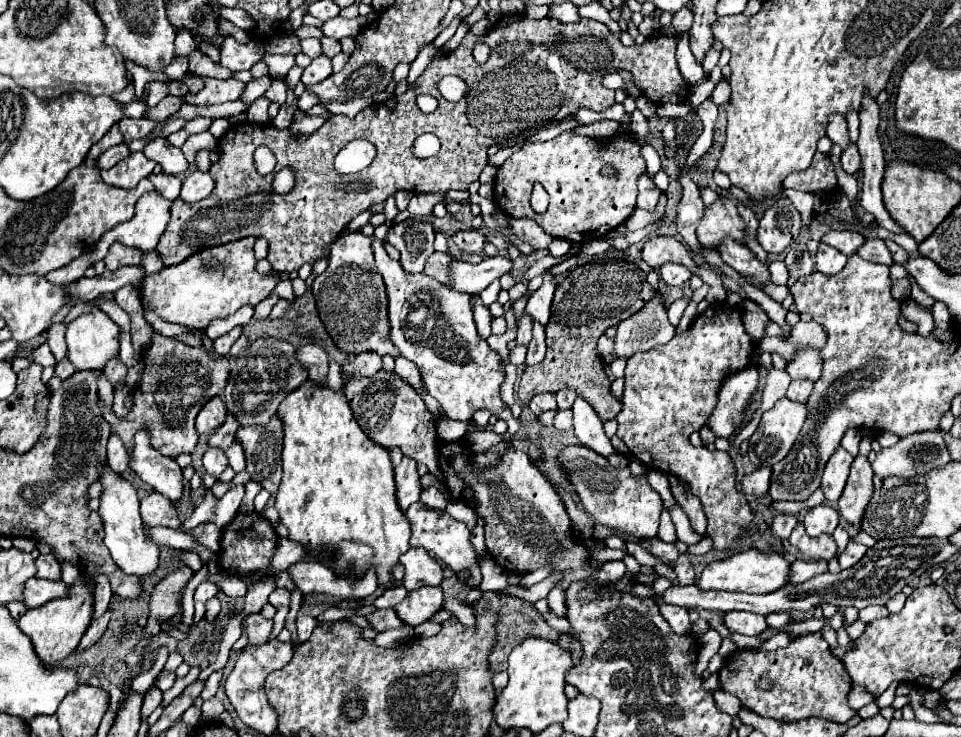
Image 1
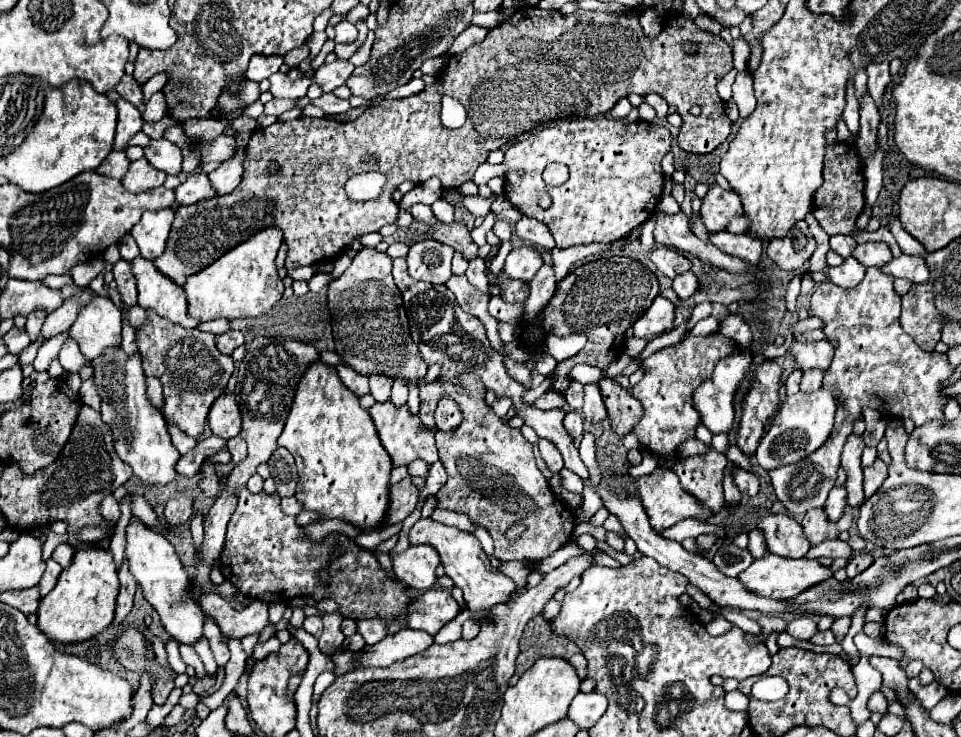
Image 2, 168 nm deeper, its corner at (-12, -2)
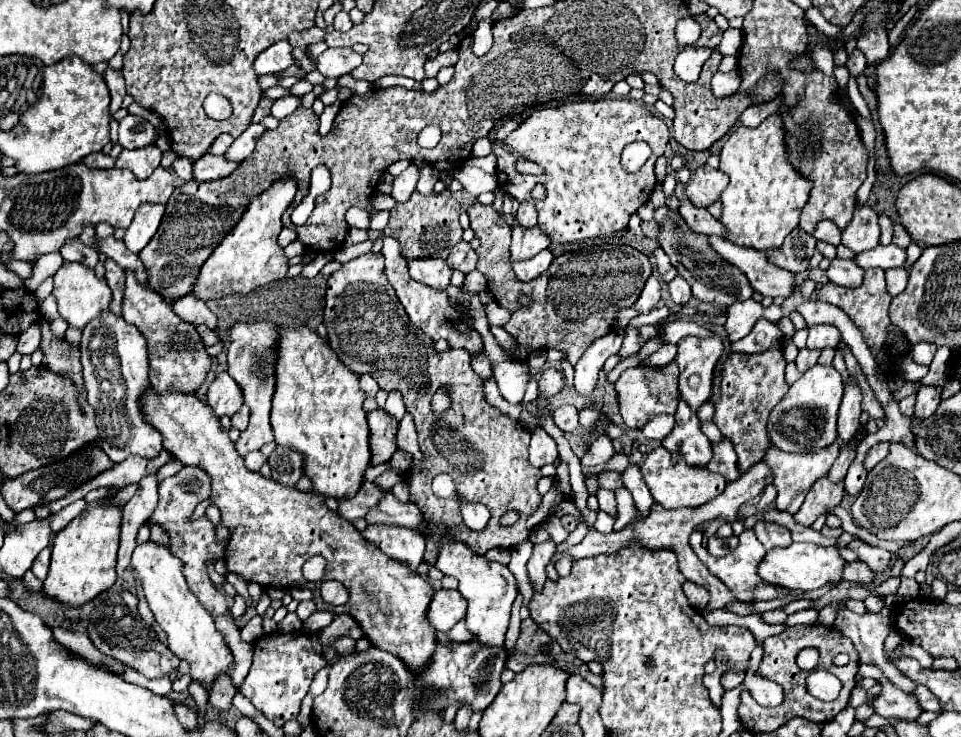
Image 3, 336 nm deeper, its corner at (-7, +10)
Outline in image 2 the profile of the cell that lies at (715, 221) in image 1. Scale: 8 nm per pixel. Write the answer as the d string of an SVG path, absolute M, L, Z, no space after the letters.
M710 184L706 196L702 198L700 216L708 232L720 232L730 218L742 216L742 202L736 192L722 190L718 184Z

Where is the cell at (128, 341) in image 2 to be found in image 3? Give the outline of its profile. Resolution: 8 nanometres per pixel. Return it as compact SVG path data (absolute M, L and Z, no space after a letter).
M111 258L105 260L105 270L107 270L107 284L113 292L113 300L109 310L117 316L121 316L121 308L123 308L123 290L125 290L125 270L121 266L117 266Z

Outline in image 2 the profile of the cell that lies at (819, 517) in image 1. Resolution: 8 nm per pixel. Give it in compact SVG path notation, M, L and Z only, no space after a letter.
M834 486L830 490L830 494L828 494L828 500L826 500L824 510L826 510L828 518L832 522L836 522L842 516L844 508L846 508L846 490L844 490L844 486Z

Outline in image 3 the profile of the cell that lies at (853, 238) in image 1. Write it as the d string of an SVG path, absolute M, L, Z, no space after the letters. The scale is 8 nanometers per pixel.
M831 220L819 222L819 226L815 228L813 236L815 236L817 240L829 242L829 244L833 244L833 246L839 246L839 244L841 244L841 230L839 230Z

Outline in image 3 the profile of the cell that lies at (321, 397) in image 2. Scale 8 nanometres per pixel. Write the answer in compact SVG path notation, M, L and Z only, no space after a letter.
M285 328L283 330L283 338L279 338L279 362L277 362L277 384L275 384L275 396L273 396L273 410L271 410L271 426L273 426L273 434L275 434L275 442L277 444L285 444L289 448L293 448L295 452L299 452L303 458L305 458L305 464L303 464L303 474L313 482L313 492L317 494L323 494L323 496L331 496L331 498L353 498L361 484L363 484L363 476L365 476L365 470L371 466L371 446L369 446L369 424L367 424L367 416L365 416L365 410L363 410L363 400L365 400L365 392L359 388L359 376L353 374L351 370L347 370L335 356L335 352L331 350L329 342L323 340L321 336L317 336L317 332L311 332L311 330L291 330L291 328Z

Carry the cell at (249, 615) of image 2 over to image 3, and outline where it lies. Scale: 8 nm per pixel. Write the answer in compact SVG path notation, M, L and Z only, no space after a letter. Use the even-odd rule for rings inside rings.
M181 468L175 476L165 478L159 484L159 504L155 508L155 514L151 516L153 522L161 524L169 536L171 536L171 544L169 549L179 560L183 560L185 564L185 578L187 584L191 586L191 592L199 598L199 602L203 604L203 608L213 616L229 616L229 606L227 606L227 598L223 592L219 592L219 588L213 586L213 582L207 576L205 570L205 562L211 558L221 558L223 556L223 544L217 542L215 538L215 526L209 522L207 518L200 518L191 521L191 514L195 510L195 506L204 500L207 500L207 494L211 490L211 480L207 480L207 474L203 474L203 470L195 470L195 468ZM191 484L191 486L189 486Z

